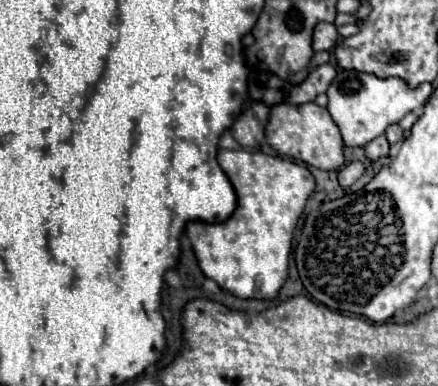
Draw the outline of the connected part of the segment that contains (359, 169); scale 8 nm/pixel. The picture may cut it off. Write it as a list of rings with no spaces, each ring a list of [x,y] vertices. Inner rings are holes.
[[[352,161],[352,163],[346,163],[340,173],[338,173],[338,181],[342,187],[350,187],[360,175],[364,173],[364,165],[360,161]]]

